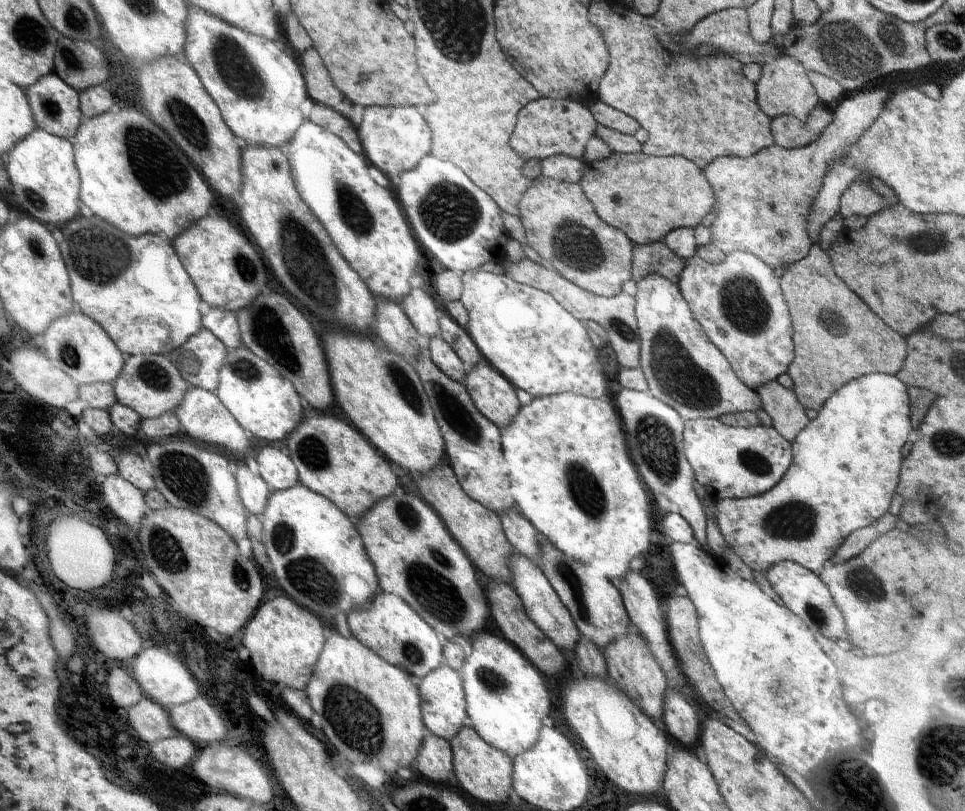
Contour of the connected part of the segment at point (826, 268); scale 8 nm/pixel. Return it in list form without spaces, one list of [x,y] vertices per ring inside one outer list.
[[[813,243],[809,253],[802,259],[784,266],[784,273],[779,277],[784,300],[790,312],[793,324],[794,360],[786,374],[793,381],[792,390],[804,409],[820,412],[827,398],[844,384],[869,374],[887,374],[900,376],[908,356],[907,340],[892,330],[870,307],[842,282],[834,272],[832,262],[826,251]]]

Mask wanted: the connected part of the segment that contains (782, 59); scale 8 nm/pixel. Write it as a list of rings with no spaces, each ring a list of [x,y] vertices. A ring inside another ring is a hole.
[[[782,54],[770,66],[762,66],[761,77],[755,84],[756,104],[770,118],[792,115],[805,119],[810,111],[820,104],[814,86],[810,84],[806,68],[790,56]]]

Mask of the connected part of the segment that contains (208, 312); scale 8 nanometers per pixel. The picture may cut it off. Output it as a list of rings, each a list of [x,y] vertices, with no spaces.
[[[205,307],[202,313],[202,327],[207,328],[216,338],[219,338],[230,352],[245,347],[237,316],[232,312]]]

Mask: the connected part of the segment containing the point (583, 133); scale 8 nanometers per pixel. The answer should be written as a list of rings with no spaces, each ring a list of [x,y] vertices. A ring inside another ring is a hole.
[[[540,97],[518,112],[514,132],[510,136],[510,146],[518,152],[522,160],[544,160],[564,154],[583,159],[587,142],[595,136],[598,123],[588,107],[570,99],[547,99]]]

